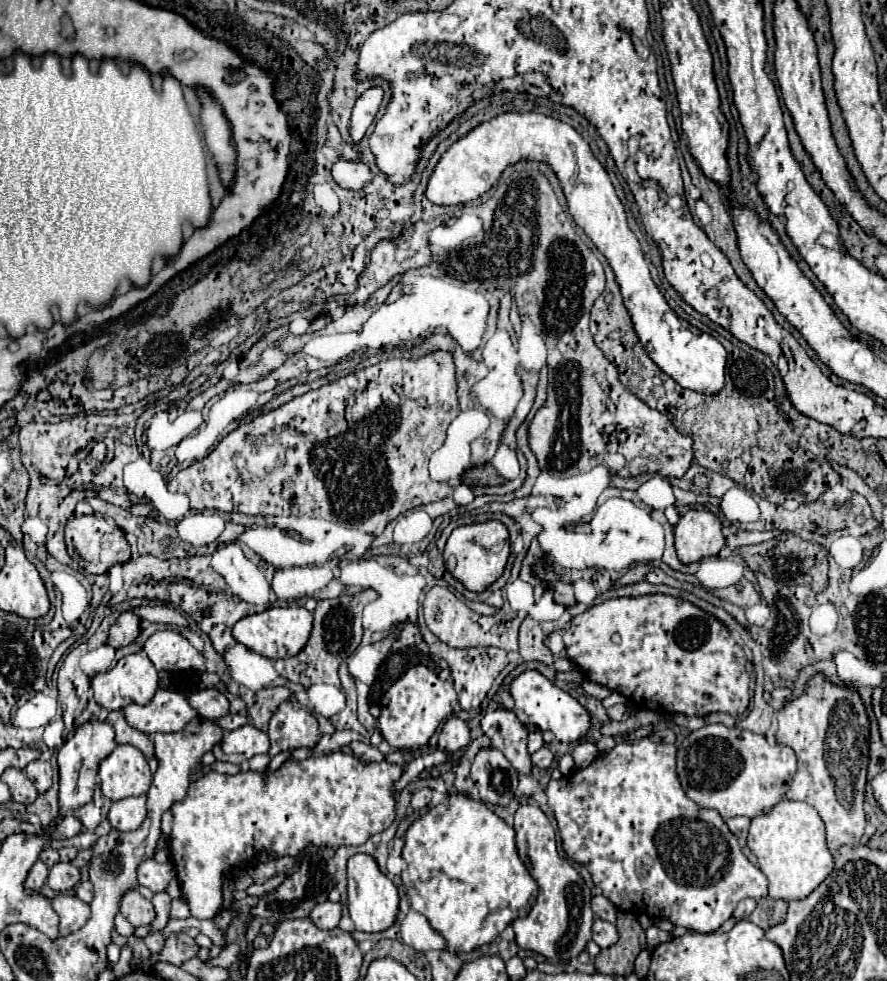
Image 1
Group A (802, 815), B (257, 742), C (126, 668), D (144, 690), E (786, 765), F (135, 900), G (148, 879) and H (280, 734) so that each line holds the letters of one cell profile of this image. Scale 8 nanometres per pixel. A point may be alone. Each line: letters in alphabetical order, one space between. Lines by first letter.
A
B
C D
E
F
G
H

